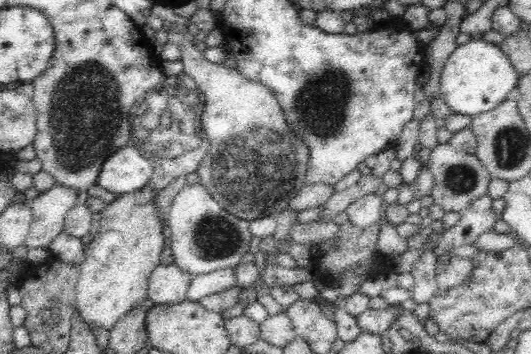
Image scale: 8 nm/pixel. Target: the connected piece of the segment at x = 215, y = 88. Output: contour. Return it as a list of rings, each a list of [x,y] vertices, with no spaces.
[[[169,29],[168,42],[175,43],[182,53],[184,73],[190,76],[202,92],[205,99],[201,116],[201,127],[209,141],[207,154],[198,166],[200,183],[211,196],[229,211],[235,218],[257,220],[265,216],[274,216],[287,208],[287,202],[293,200],[305,186],[305,174],[309,163],[309,147],[287,124],[283,110],[275,93],[261,81],[251,81],[237,69],[222,64],[213,64],[204,54],[192,45],[189,36]]]

